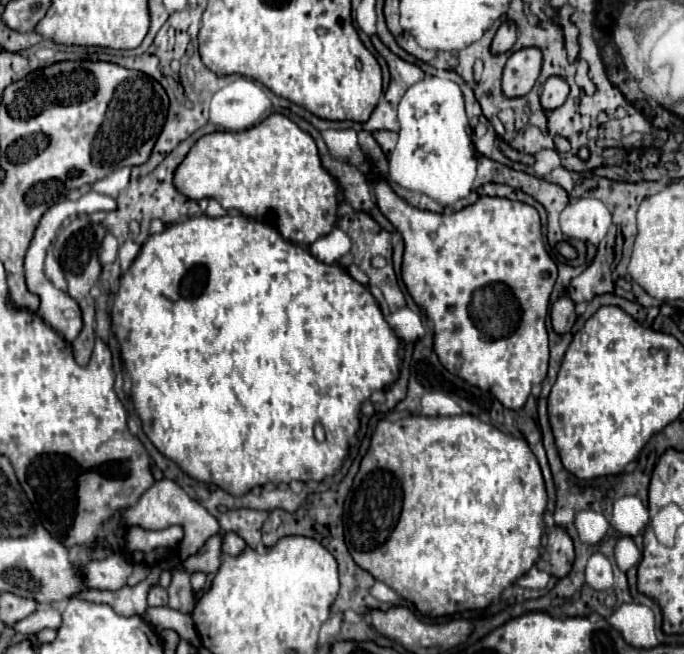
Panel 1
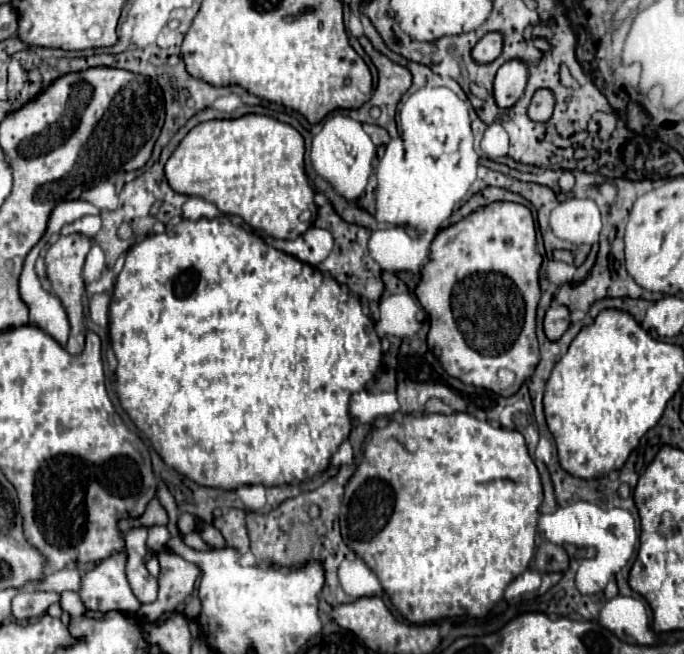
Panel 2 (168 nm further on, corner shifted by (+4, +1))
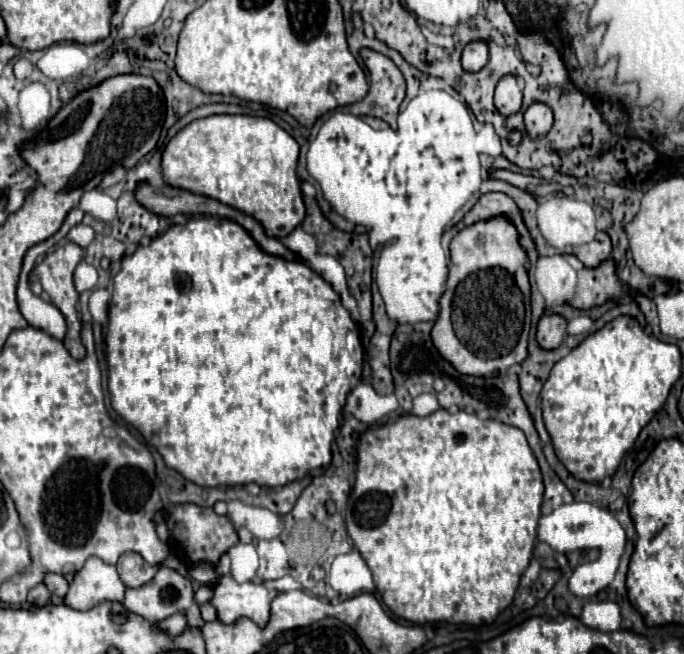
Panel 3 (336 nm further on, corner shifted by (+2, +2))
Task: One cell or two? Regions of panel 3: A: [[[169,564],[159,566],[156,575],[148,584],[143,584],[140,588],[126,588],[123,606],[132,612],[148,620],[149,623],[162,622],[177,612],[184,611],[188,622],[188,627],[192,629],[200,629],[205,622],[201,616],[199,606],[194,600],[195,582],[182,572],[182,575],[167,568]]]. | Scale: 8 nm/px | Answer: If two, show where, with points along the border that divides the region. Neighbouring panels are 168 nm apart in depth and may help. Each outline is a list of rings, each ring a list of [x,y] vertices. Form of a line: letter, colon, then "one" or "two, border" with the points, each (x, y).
A: one

